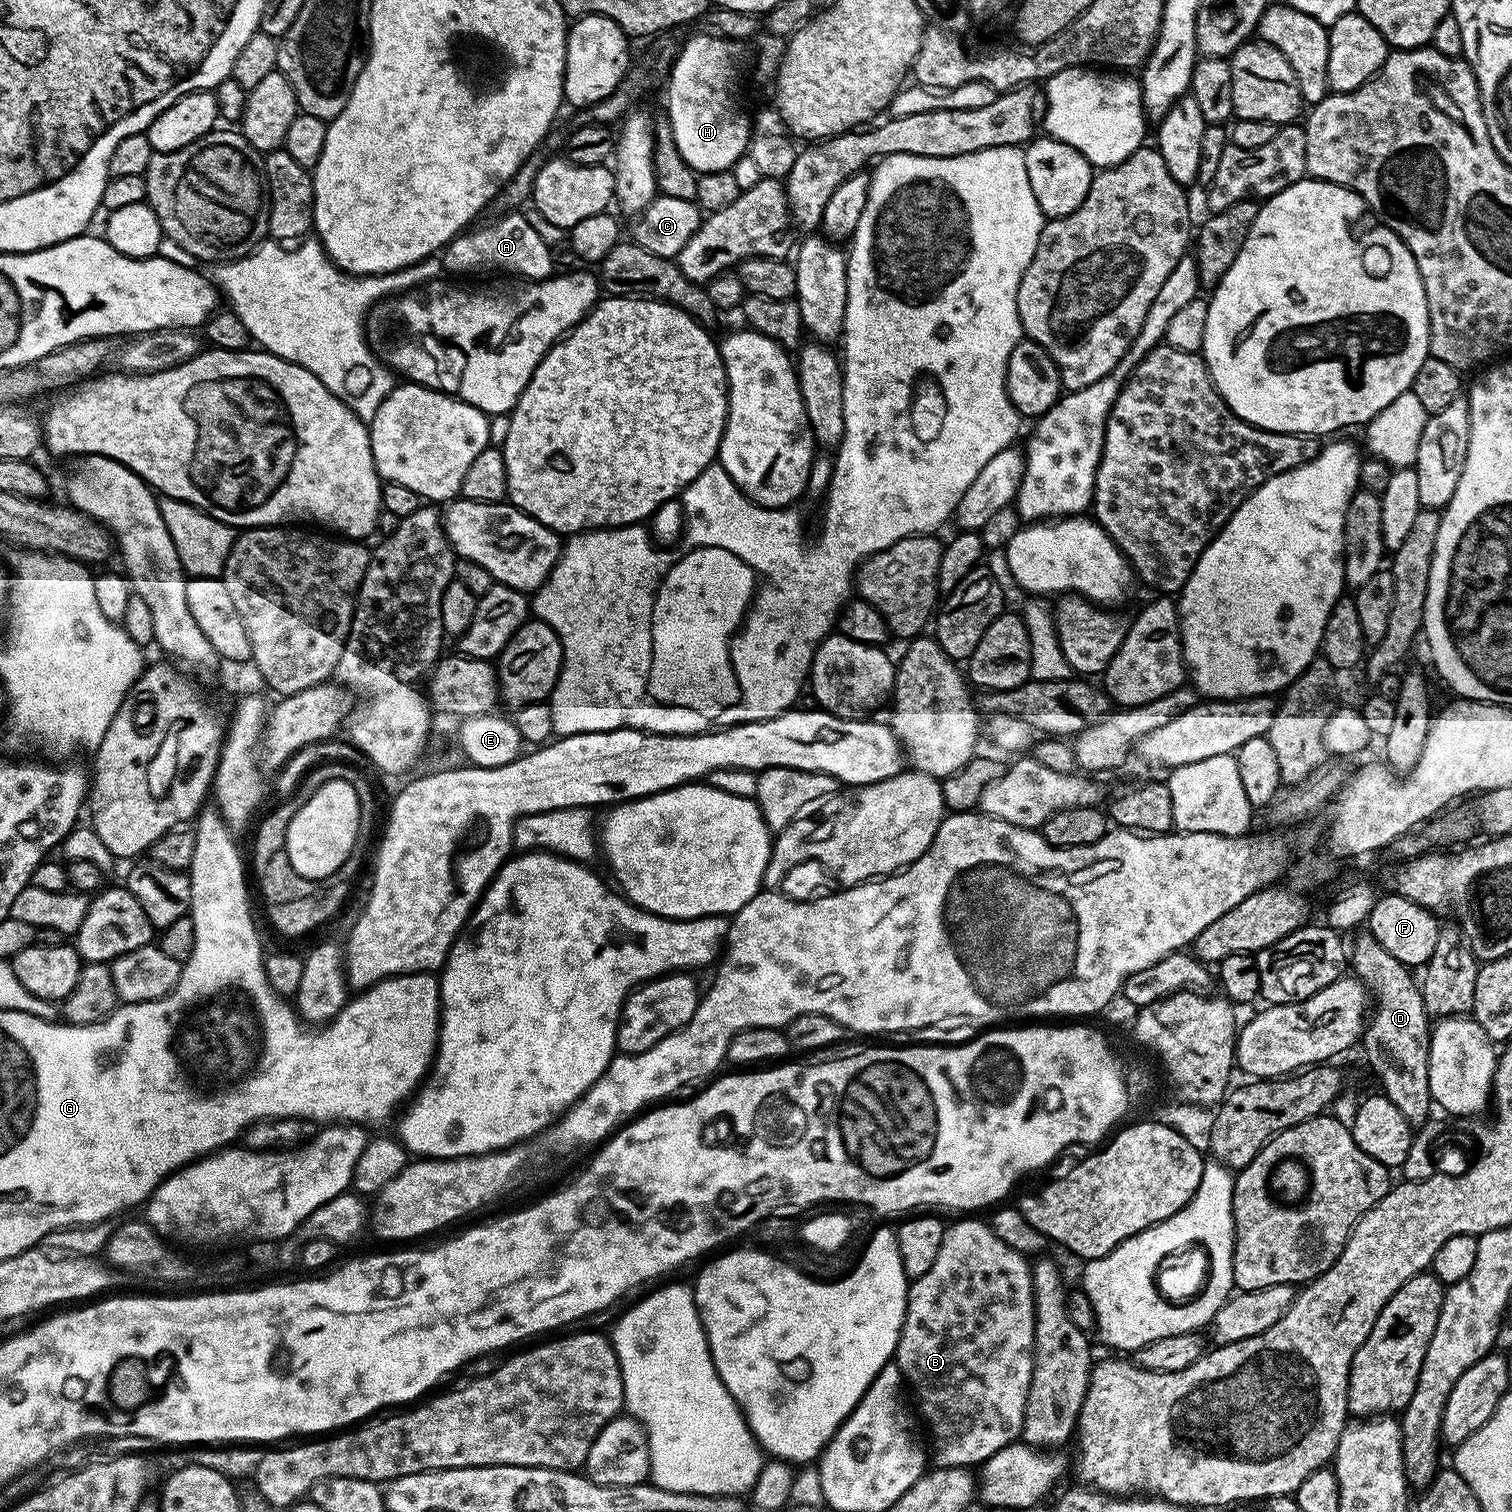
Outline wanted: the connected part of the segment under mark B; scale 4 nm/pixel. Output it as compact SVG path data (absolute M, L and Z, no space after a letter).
M980 1220L949 1223L934 1266L908 1285L908 1305L894 1357L911 1395L912 1392L916 1395L915 1407L918 1412L920 1407L928 1423L932 1435L930 1460L935 1467L971 1469L1020 1436L1035 1345L1036 1307L1029 1257L1010 1250L994 1234L991 1223L983 1224Z

